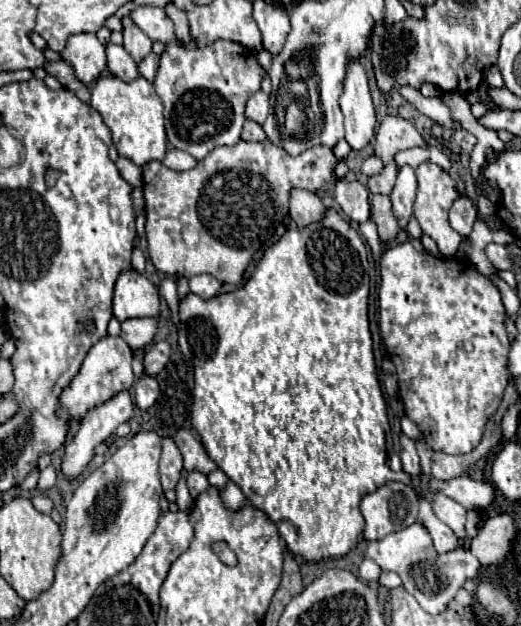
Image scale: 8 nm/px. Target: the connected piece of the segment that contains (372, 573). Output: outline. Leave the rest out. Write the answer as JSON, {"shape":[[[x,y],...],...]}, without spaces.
{"shape":[[[365,559],[365,561],[361,563],[361,567],[359,567],[359,577],[361,577],[363,581],[367,581],[367,583],[375,585],[375,583],[379,581],[379,575],[381,575],[381,569],[377,567],[377,563],[375,563],[375,561]]]}

